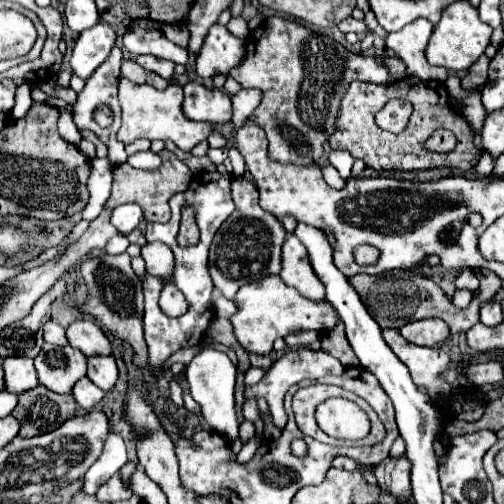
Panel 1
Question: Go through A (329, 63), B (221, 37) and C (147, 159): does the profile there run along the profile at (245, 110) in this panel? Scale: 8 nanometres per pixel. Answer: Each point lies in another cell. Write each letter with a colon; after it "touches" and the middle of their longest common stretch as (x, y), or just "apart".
A: touches (261, 98)
B: apart
C: apart

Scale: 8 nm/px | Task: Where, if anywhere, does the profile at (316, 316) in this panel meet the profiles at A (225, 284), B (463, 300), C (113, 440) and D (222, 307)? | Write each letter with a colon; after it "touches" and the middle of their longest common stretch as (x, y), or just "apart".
A: touches (253, 281)
B: apart
C: apart
D: touches (237, 310)

